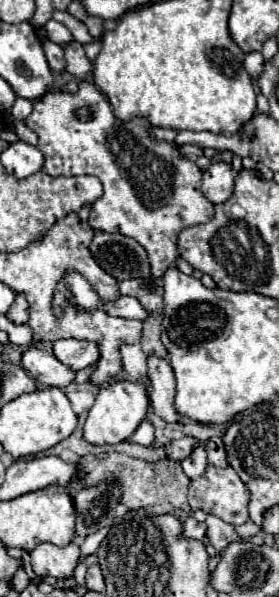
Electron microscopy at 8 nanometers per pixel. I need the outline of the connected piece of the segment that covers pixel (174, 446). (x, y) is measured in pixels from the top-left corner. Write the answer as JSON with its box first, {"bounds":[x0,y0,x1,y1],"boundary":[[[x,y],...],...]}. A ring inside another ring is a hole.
{"bounds":[166,437,196,461],"boundary":[[[182,437],[182,439],[174,439],[168,443],[168,451],[166,451],[166,457],[170,457],[172,461],[182,461],[184,457],[190,455],[190,451],[196,447],[196,439],[194,437]]]}

